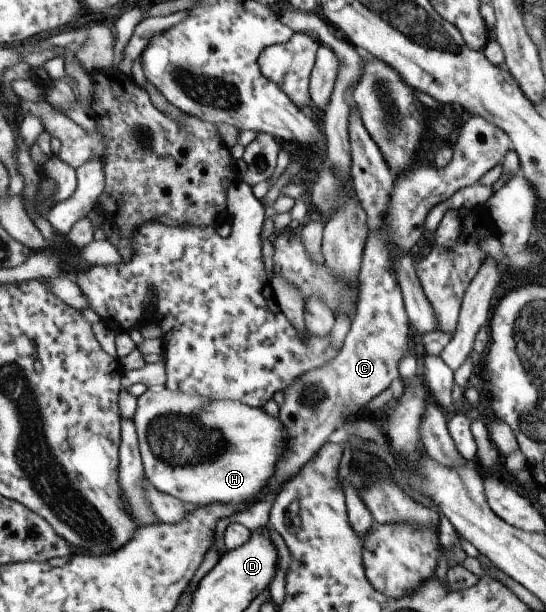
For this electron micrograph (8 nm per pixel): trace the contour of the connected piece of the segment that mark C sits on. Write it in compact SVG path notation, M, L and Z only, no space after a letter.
M472 115L459 129L451 148L451 160L444 168L419 164L394 178L384 228L379 233L370 233L366 242L360 272L358 311L346 342L334 361L303 375L284 392L285 398L283 406L279 408L278 418L290 436L288 451L256 498L257 501L271 492L277 496L286 482L301 472L303 466L328 442L329 436L343 426L343 422L355 414L361 414L367 402L377 398L391 384L391 380L399 376L397 362L407 355L407 330L411 326L392 269L392 258L407 253L420 240L425 217L435 204L447 200L460 188L474 185L493 166L502 164L507 151L511 150L511 144L501 128Z

